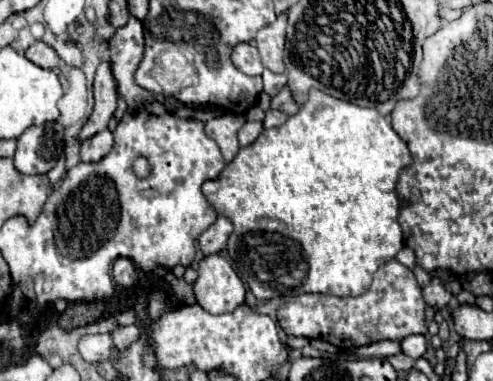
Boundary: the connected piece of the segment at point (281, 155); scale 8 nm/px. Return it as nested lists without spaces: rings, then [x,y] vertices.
[[[312,90],[310,98],[300,106],[300,110],[290,116],[282,126],[270,128],[260,132],[260,136],[250,144],[240,148],[236,158],[224,166],[220,176],[216,180],[206,180],[202,184],[202,192],[210,206],[232,220],[234,230],[228,236],[226,252],[236,264],[236,270],[240,272],[242,280],[248,284],[252,294],[258,300],[270,300],[274,296],[296,296],[304,292],[320,292],[320,294],[334,294],[334,296],[360,296],[370,288],[372,274],[390,258],[398,254],[398,250],[404,246],[402,242],[402,230],[398,224],[398,212],[400,212],[400,200],[396,194],[396,180],[402,168],[412,164],[412,156],[408,152],[408,146],[402,142],[402,138],[394,132],[388,118],[384,118],[374,108],[362,108],[344,100],[336,100],[334,96],[328,96],[320,90]]]

